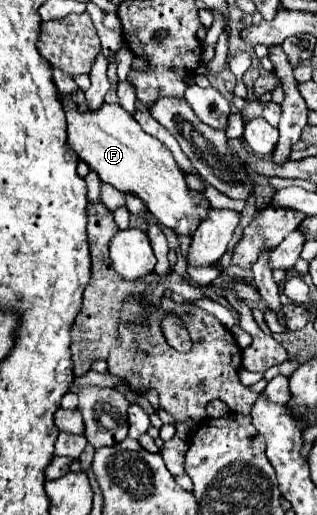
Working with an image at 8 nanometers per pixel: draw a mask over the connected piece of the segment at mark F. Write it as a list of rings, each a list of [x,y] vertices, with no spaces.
[[[61,96],[61,102],[67,114],[69,148],[75,150],[75,154],[85,160],[103,182],[113,184],[121,192],[131,192],[143,198],[149,212],[155,214],[163,226],[171,228],[179,236],[193,236],[199,224],[207,218],[211,204],[203,192],[189,188],[185,174],[177,168],[169,148],[151,134],[143,132],[139,122],[119,104],[105,102],[97,114],[81,114],[71,100]]]

